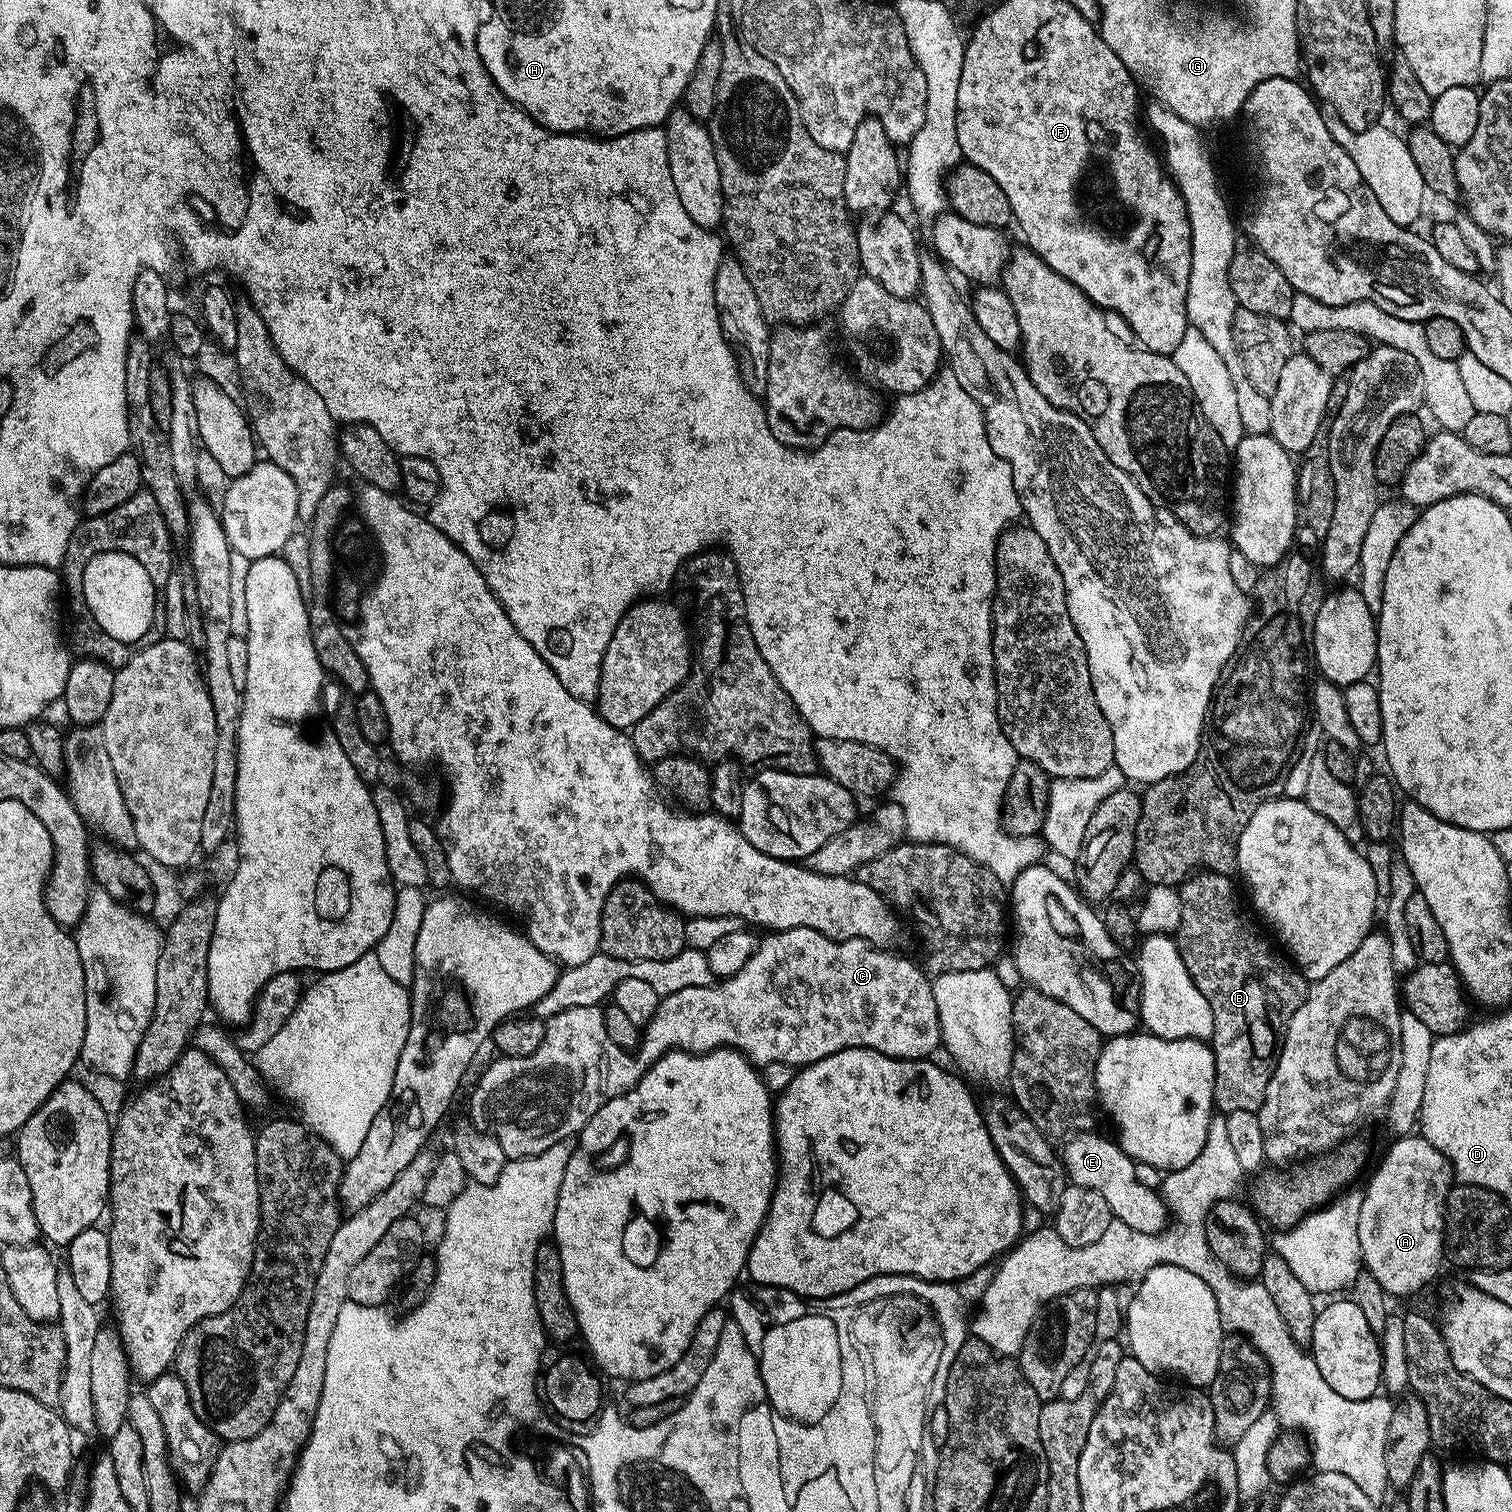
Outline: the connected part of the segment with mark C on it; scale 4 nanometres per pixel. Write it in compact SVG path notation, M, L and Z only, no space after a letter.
M809 928L765 936L768 937L759 941L746 966L734 975L707 988L691 986L661 999L642 1032L656 1036L656 1040L642 1040L642 1050L648 1058L659 1058L669 1050L703 1054L716 1048L734 1048L757 1066L770 1062L807 1066L851 1048L878 1050L899 1060L922 1060L941 1047L932 980L919 963L911 964L906 957L895 956L892 950L877 948L864 940L831 940Z

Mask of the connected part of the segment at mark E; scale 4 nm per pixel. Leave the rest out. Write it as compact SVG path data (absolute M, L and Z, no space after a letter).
M1095 1131L1082 1132L1073 1135L1063 1145L1062 1159L1067 1179L1080 1187L1100 1192L1102 1198L1106 1198L1106 1206L1110 1206L1113 1217L1130 1226L1130 1230L1151 1236L1165 1231L1170 1224L1170 1213L1164 1197L1157 1189L1140 1183L1135 1173L1136 1161L1120 1149L1115 1139L1107 1140L1096 1135Z

